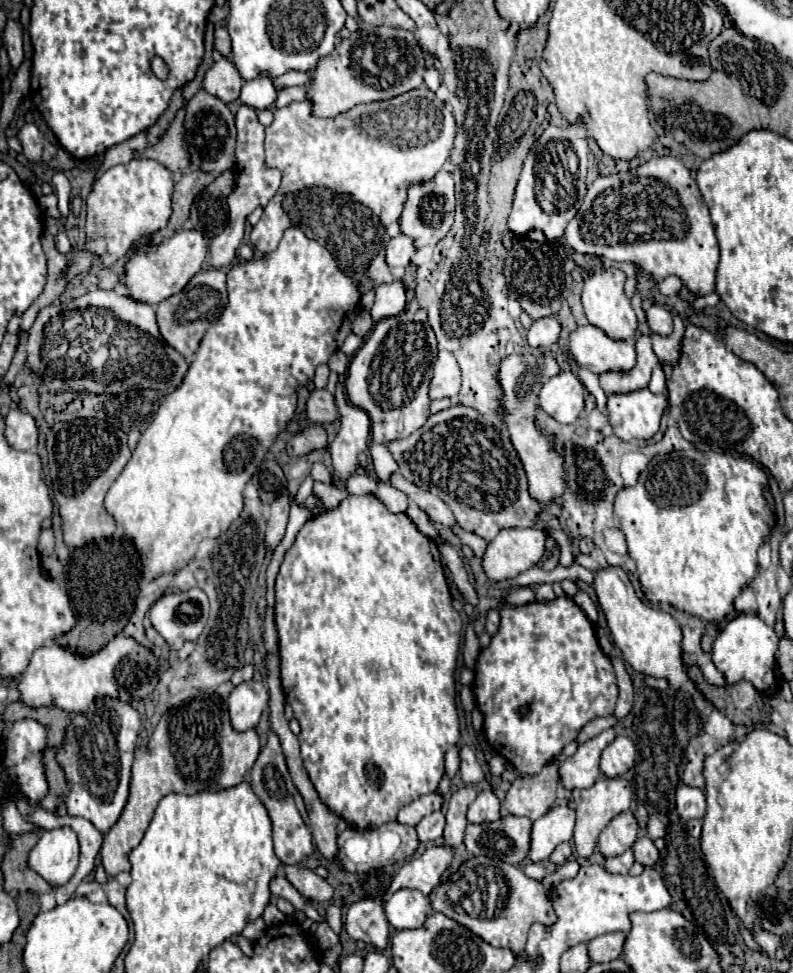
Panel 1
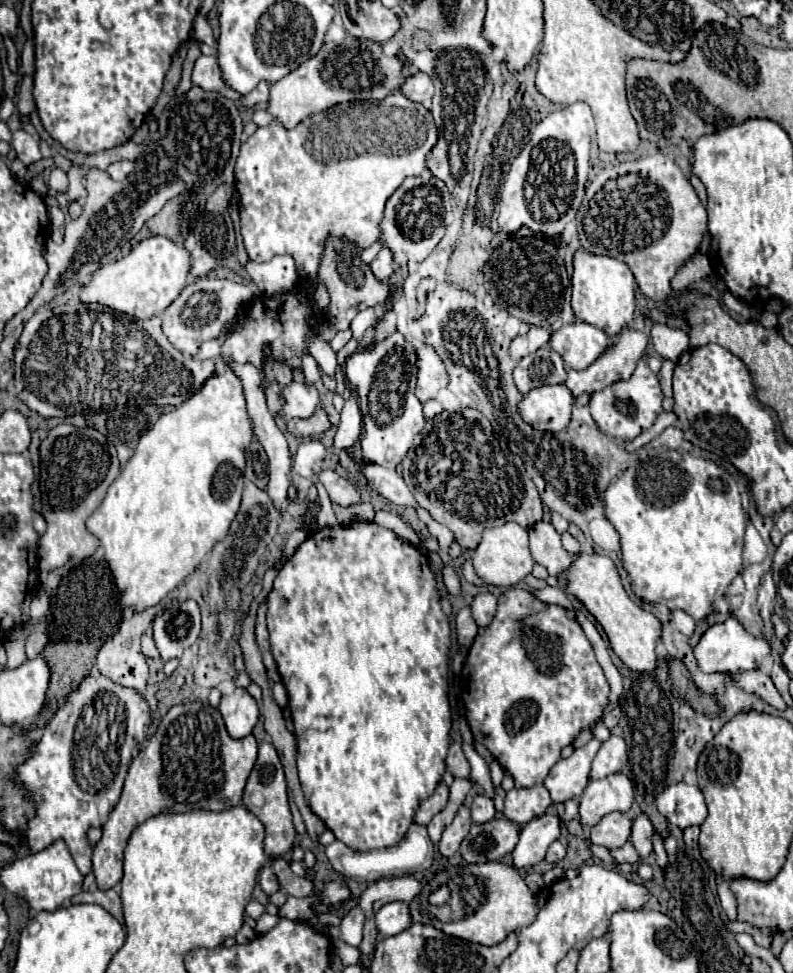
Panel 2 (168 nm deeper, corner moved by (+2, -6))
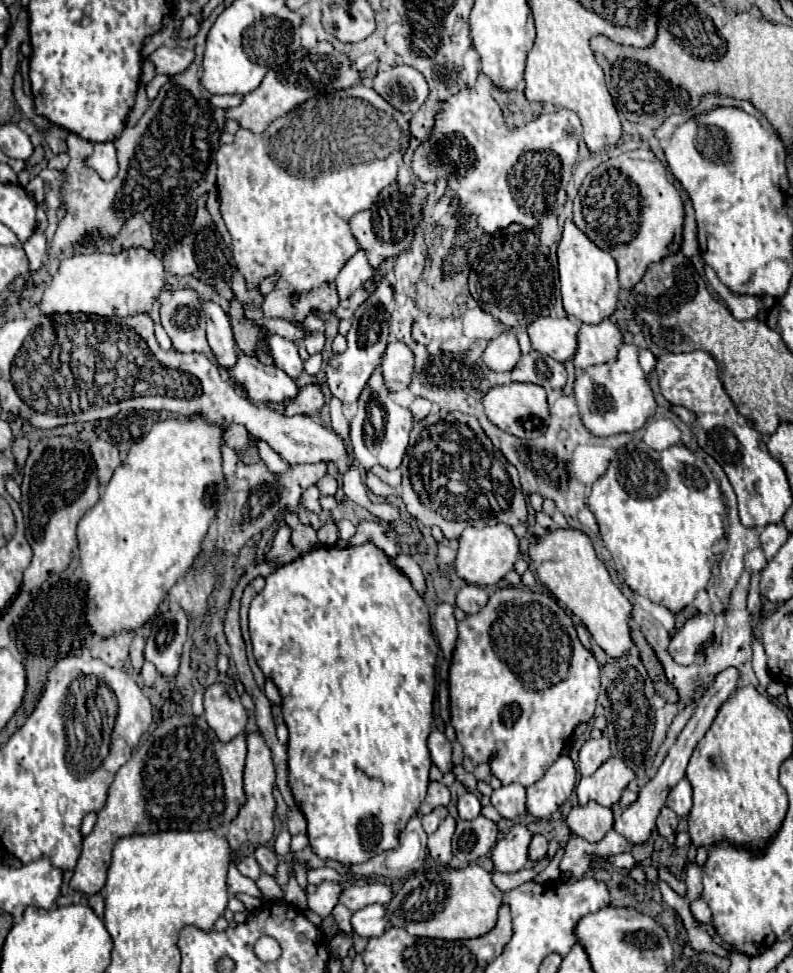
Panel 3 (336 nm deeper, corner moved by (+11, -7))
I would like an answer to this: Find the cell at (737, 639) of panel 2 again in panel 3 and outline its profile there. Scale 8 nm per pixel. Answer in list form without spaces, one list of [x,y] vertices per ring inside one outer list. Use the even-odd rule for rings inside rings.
[[[697,614],[689,618],[669,640],[669,656],[677,664],[693,664],[699,658],[699,646],[713,638],[715,614]]]

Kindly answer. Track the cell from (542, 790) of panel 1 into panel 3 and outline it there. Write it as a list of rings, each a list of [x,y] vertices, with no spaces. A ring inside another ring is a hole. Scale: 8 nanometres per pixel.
[[[521,784],[501,786],[501,788],[493,790],[491,804],[495,806],[495,810],[503,818],[513,820],[513,818],[517,818],[519,814],[525,812],[525,788]]]

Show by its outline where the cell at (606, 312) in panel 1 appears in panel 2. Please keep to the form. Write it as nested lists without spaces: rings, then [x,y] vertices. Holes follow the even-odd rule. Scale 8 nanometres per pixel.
[[[578,249],[572,275],[572,309],[576,319],[606,331],[610,337],[618,337],[618,333],[634,321],[634,307],[634,275],[626,263]]]

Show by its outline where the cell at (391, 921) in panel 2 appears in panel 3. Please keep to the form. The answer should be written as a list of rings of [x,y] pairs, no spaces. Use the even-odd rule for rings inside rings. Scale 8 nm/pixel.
[[[371,904],[353,912],[351,926],[355,934],[363,938],[373,938],[385,932],[385,928],[389,926],[389,920],[385,920],[385,908],[381,904]]]

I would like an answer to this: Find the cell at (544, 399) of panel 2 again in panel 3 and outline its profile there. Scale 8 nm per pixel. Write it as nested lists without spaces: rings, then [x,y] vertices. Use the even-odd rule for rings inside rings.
[[[521,382],[497,384],[483,396],[483,408],[491,424],[495,424],[503,432],[513,434],[517,438],[541,436],[545,432],[547,418],[549,418],[547,392],[537,384],[521,384]]]

